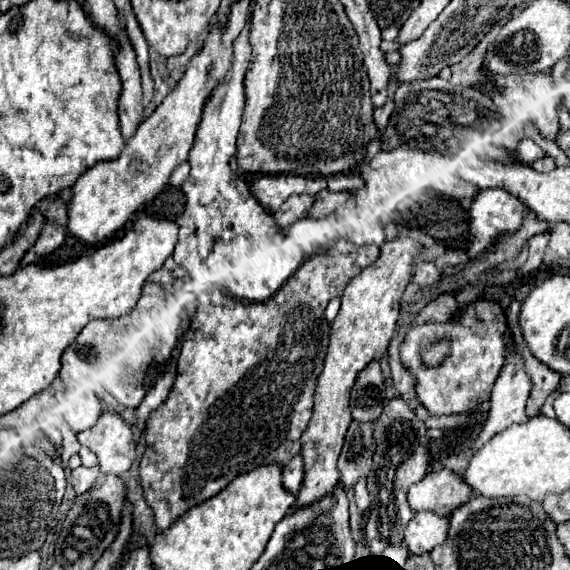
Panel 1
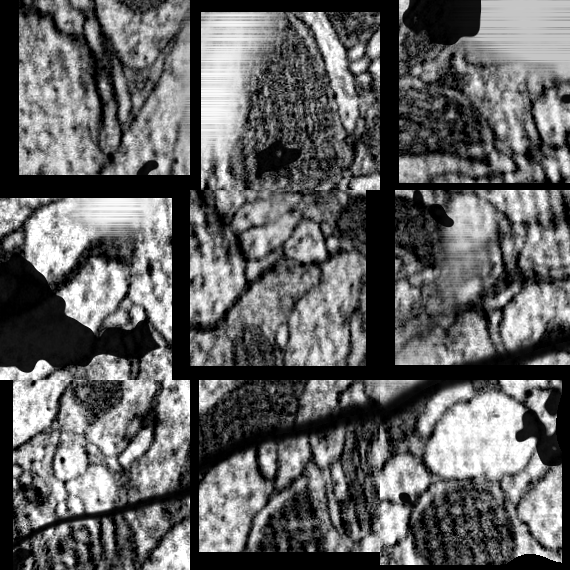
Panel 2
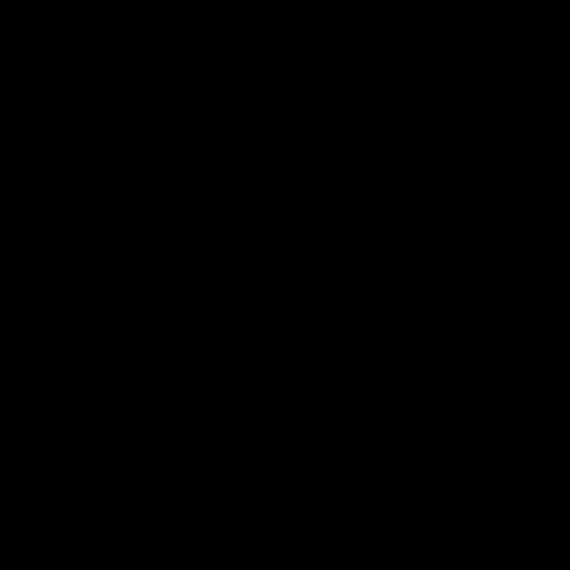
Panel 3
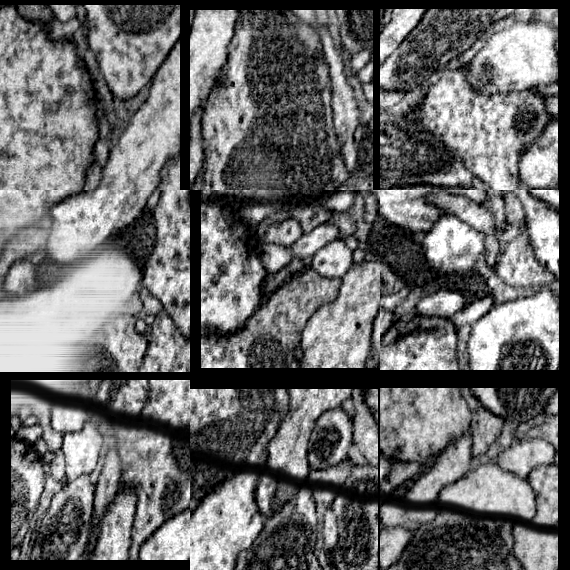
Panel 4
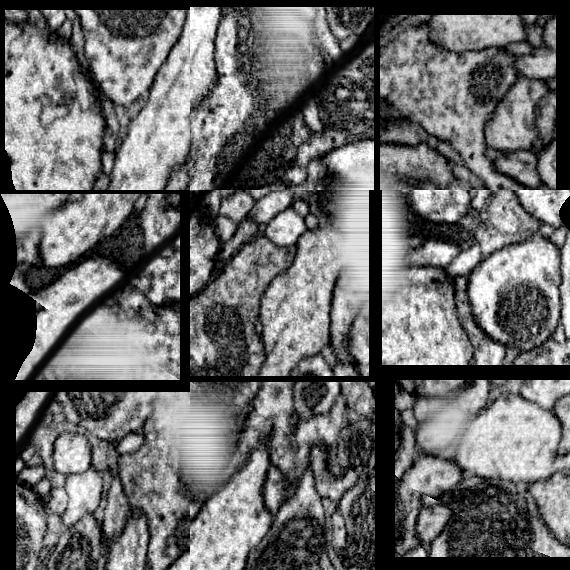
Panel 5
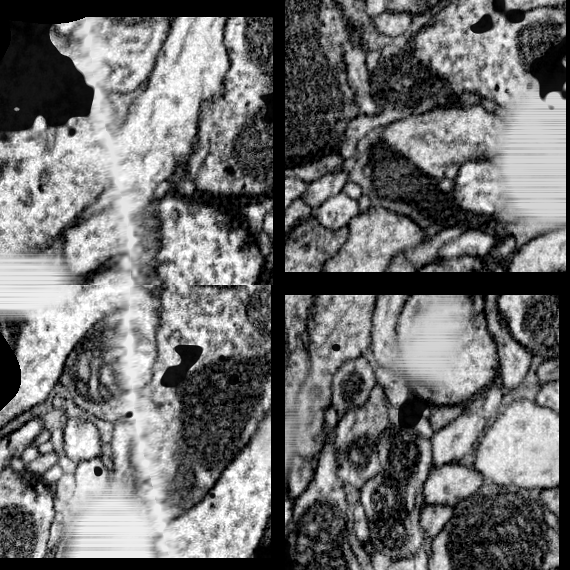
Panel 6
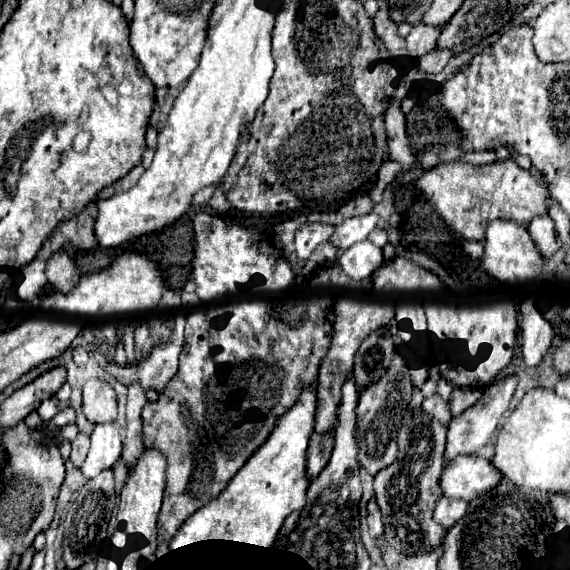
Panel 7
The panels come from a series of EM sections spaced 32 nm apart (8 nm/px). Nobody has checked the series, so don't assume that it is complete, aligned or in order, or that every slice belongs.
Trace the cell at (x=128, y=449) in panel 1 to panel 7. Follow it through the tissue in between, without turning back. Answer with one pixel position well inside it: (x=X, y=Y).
(x=107, y=443)

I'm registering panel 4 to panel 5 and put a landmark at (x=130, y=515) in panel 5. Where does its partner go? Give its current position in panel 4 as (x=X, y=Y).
(x=123, y=477)

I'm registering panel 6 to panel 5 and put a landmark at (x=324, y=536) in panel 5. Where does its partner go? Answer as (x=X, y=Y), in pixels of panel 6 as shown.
(x=345, y=524)

